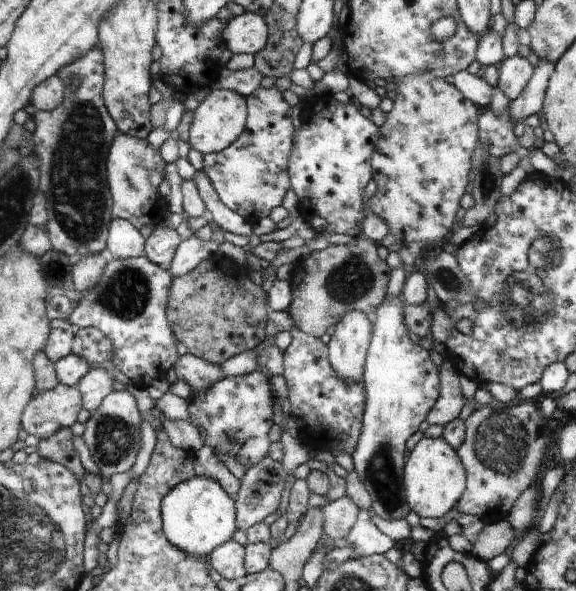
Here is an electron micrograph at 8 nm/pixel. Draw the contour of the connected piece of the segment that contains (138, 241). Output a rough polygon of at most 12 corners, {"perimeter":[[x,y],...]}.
{"perimeter":[[129,220],[109,226],[115,260],[143,258],[147,240]]}

